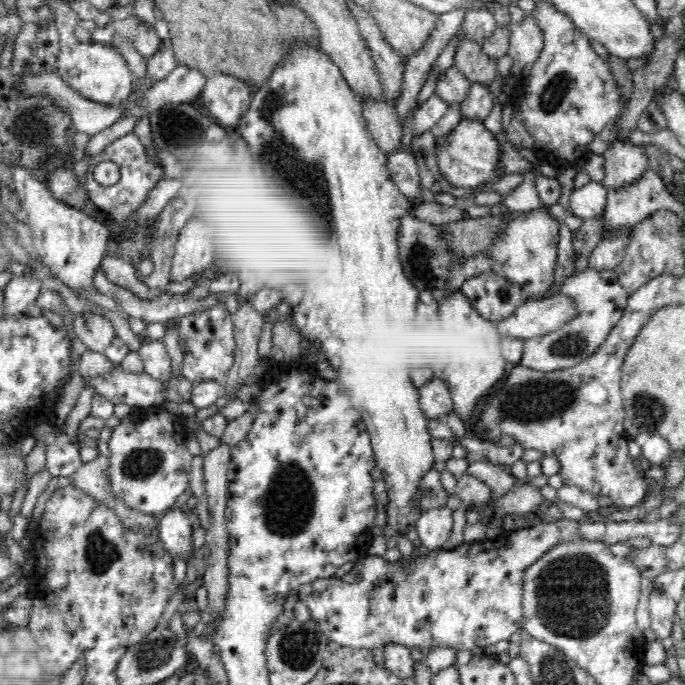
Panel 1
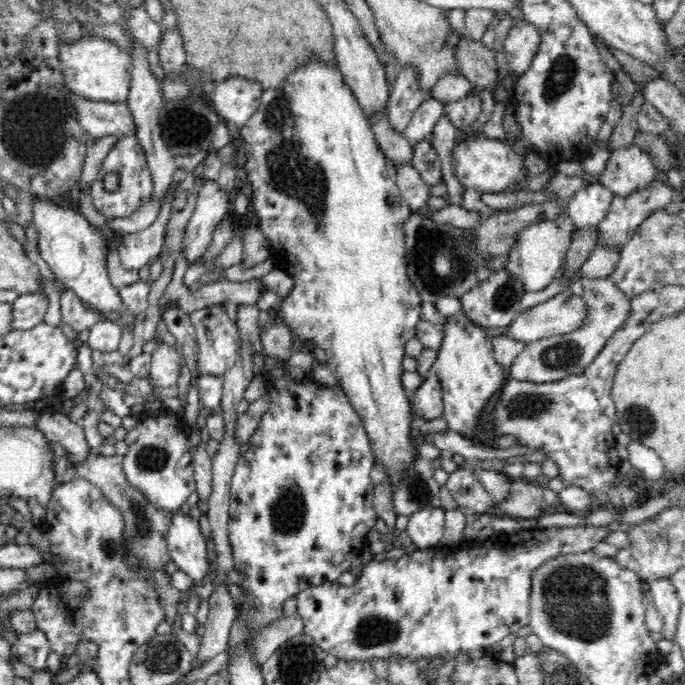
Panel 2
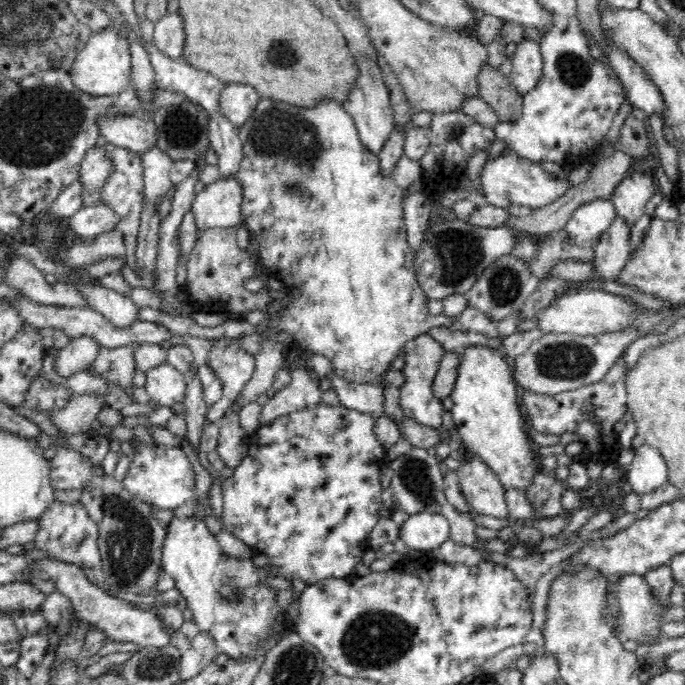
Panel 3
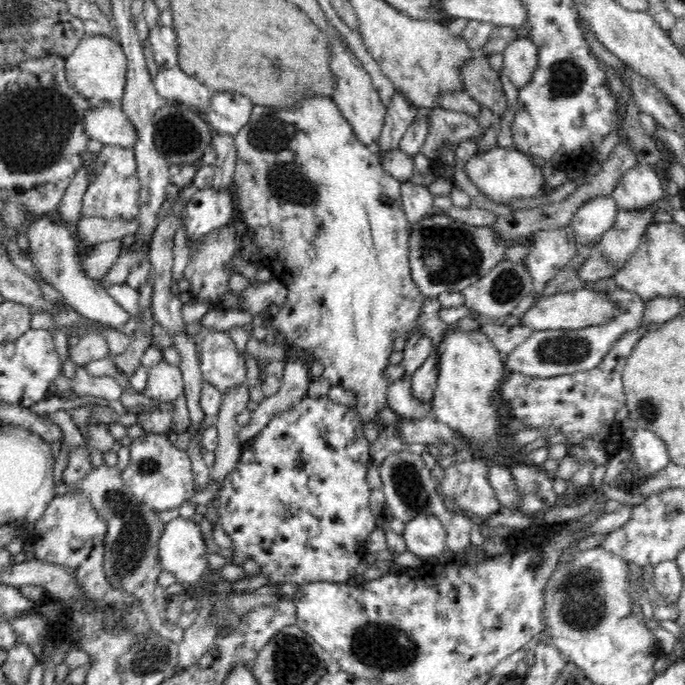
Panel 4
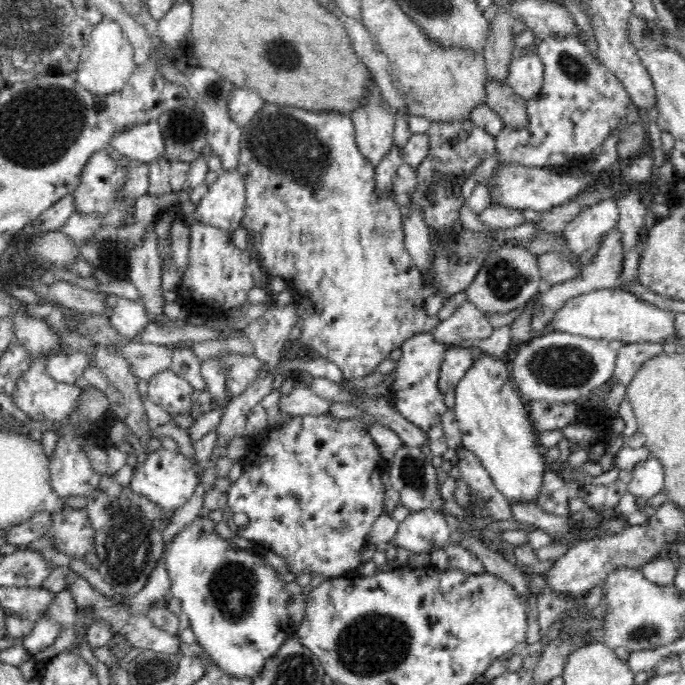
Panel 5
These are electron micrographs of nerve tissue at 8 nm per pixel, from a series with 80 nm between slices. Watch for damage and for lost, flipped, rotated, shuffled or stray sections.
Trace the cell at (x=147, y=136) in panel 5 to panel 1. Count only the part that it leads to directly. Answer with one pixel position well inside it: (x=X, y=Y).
(x=89, y=117)

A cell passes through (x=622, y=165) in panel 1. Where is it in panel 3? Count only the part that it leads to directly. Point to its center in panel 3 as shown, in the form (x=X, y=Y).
(x=631, y=197)

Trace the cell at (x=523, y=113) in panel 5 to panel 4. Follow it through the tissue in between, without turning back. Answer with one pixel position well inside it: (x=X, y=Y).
(x=481, y=82)

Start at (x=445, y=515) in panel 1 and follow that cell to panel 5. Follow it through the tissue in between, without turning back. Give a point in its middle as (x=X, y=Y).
(x=426, y=531)

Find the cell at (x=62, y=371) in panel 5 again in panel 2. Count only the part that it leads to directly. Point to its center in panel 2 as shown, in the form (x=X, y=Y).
(x=104, y=337)

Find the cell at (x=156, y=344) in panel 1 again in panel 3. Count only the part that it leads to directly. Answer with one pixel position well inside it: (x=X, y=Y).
(x=168, y=388)

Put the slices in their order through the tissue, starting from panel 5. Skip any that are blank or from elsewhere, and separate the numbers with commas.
5, 3, 4, 2, 1

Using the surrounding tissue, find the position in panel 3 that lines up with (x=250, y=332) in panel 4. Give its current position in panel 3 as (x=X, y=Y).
(x=254, y=330)

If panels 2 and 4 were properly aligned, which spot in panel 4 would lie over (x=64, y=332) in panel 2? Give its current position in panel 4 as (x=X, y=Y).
(x=55, y=336)

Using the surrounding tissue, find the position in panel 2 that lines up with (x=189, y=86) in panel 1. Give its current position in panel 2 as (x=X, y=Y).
(x=197, y=85)

